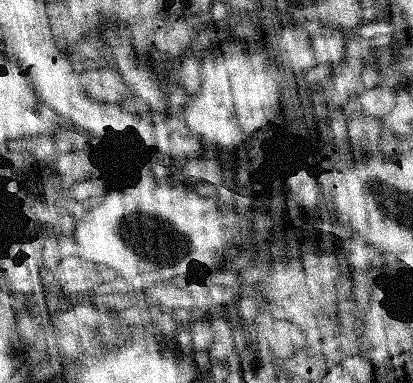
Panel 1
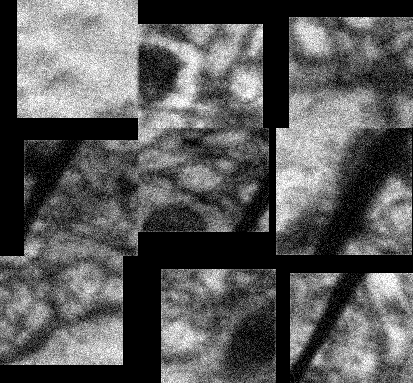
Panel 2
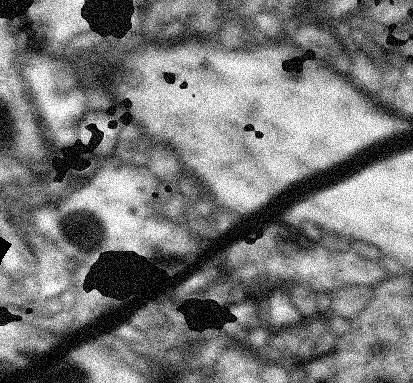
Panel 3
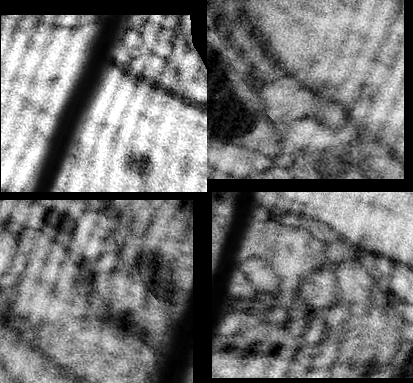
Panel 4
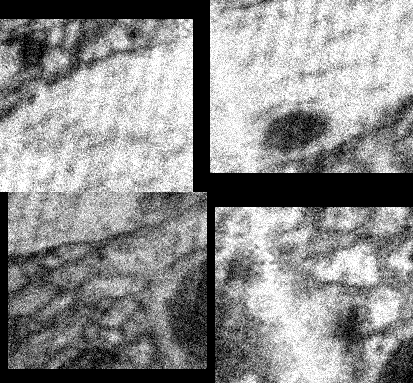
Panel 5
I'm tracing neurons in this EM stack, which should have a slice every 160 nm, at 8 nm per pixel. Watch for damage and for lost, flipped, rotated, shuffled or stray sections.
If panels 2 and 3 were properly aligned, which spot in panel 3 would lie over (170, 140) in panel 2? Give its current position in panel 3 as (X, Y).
(375, 251)

